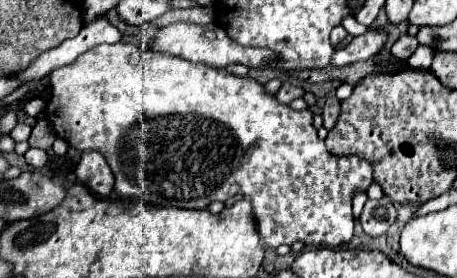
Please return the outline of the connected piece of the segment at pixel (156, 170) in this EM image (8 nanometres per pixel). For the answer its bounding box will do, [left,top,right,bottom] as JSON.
[47,43,373,249]

